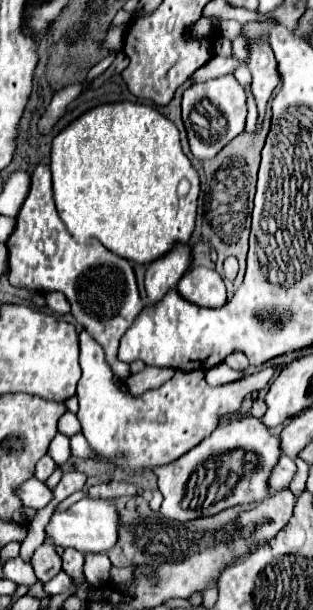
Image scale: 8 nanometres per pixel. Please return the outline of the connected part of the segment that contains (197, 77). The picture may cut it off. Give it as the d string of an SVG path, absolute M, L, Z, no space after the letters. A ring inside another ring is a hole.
M212 57L210 63L204 63L204 67L200 67L198 71L194 71L192 75L192 83L202 83L226 73L232 73L236 67L236 59L234 57Z

